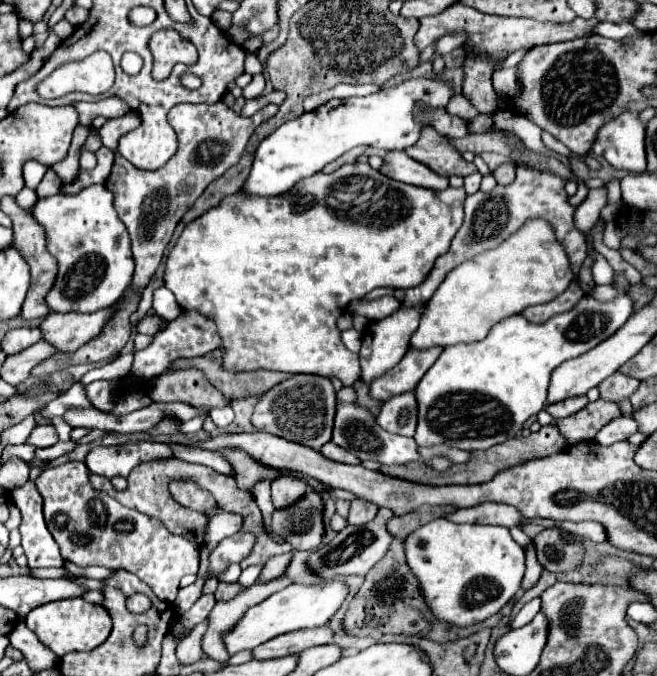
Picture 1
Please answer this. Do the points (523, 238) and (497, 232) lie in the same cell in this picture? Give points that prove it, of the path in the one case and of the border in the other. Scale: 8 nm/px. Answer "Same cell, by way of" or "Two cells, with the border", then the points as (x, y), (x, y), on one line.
Two cells, with the border (480, 254), (499, 246), (501, 242), (504, 242), (511, 234), (514, 234), (521, 228), (527, 220), (543, 219)

